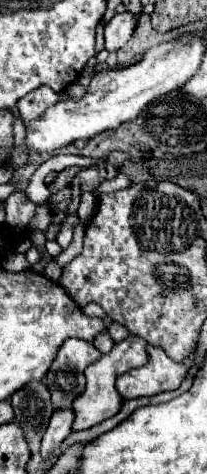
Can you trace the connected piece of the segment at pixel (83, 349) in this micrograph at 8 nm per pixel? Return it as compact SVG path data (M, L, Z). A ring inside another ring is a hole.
M67 339L59 347L43 379L51 391L55 409L71 409L73 399L85 389L85 369L99 357L101 351L93 343L85 343L83 339Z

